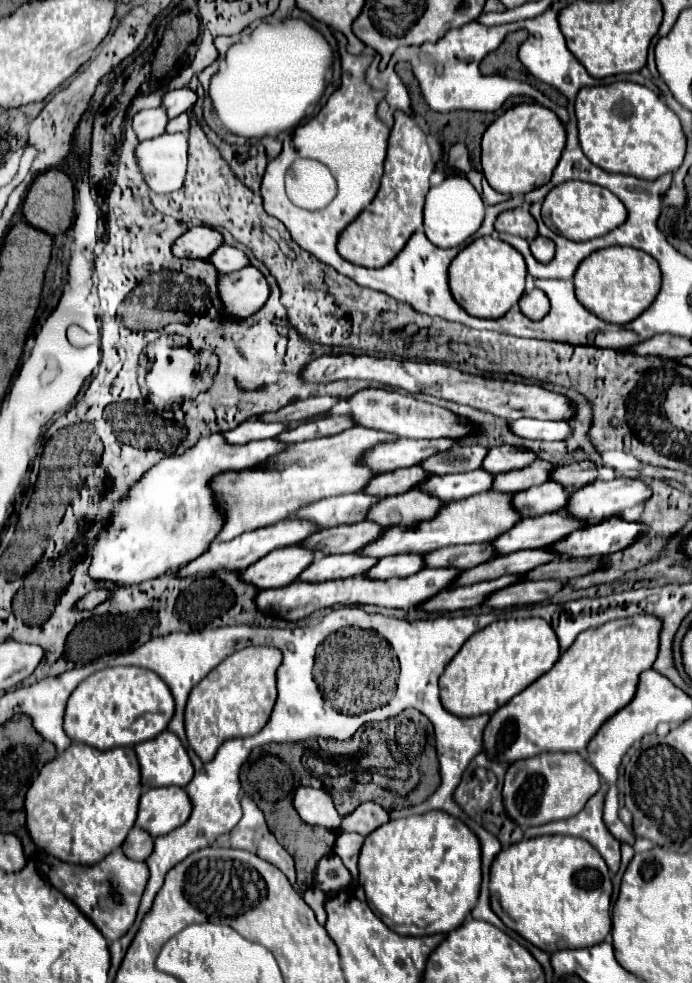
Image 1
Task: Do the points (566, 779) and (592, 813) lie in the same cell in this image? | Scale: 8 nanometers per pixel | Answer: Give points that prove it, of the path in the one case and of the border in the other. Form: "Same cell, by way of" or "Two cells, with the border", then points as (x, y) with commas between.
Two cells, with the border (523, 830), (528, 827), (545, 825), (552, 821), (569, 819), (574, 817), (574, 815), (578, 815), (586, 806), (586, 803), (600, 790), (602, 781)

